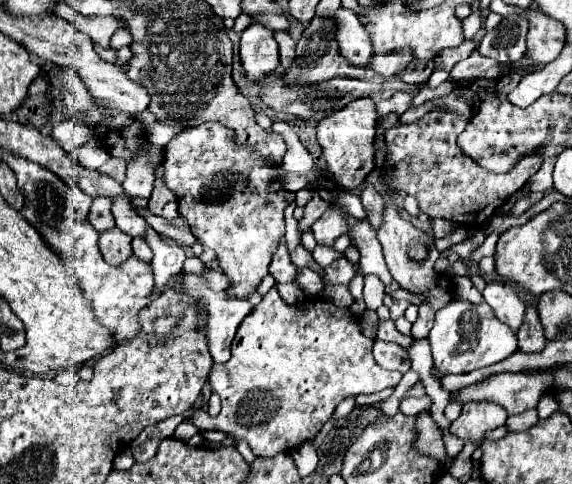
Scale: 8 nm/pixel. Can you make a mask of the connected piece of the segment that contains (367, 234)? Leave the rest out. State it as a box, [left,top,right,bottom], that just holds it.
[341,211,393,285]

